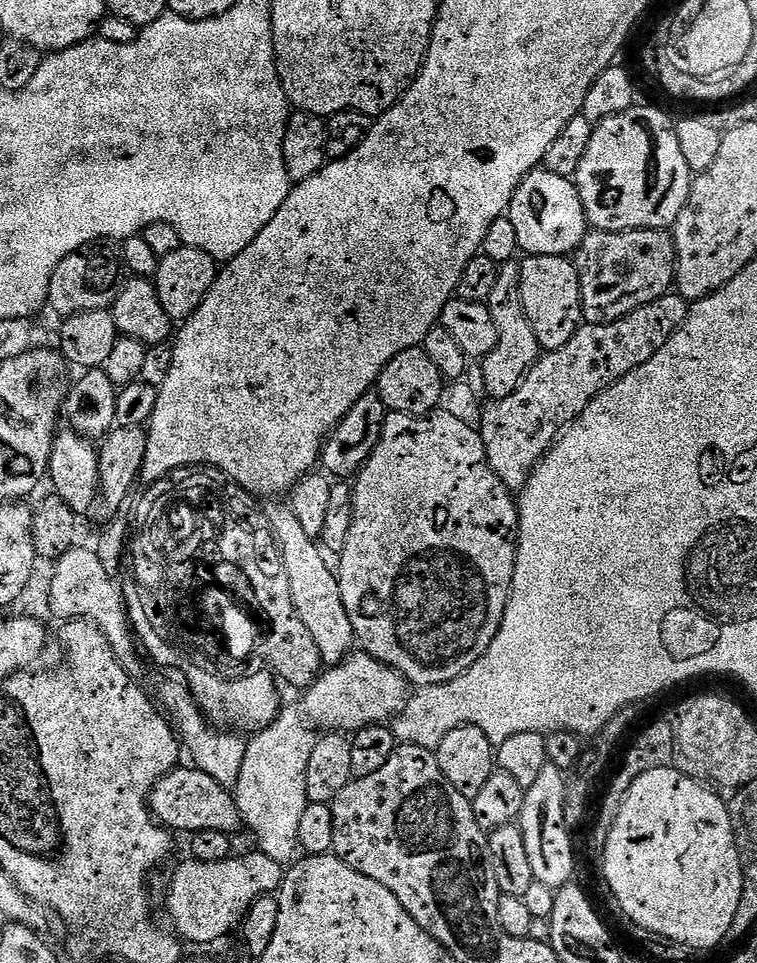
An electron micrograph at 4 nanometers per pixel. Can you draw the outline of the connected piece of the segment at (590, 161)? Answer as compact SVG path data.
M640 106L627 108L622 114L603 117L593 127L590 146L586 146L586 158L582 158L574 177L576 189L579 190L582 198L584 212L588 215L588 223L598 232L638 232L646 228L671 229L682 214L692 193L694 174L682 174L680 186L648 188L648 204L646 204L644 176L640 174L640 170L646 170L644 158L648 154L648 144L644 132L634 124L634 118L640 118Z

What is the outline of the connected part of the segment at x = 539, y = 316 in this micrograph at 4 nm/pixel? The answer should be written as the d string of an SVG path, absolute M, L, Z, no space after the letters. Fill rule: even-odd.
M525 255L523 259L524 265L518 268L520 301L541 349L553 352L566 346L582 326L580 274L564 274L564 270L573 264L568 256Z

